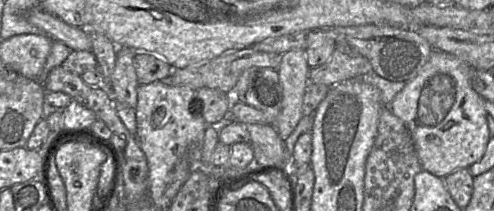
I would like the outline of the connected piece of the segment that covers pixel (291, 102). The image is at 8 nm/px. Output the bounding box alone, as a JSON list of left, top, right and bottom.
[272,49,310,140]

